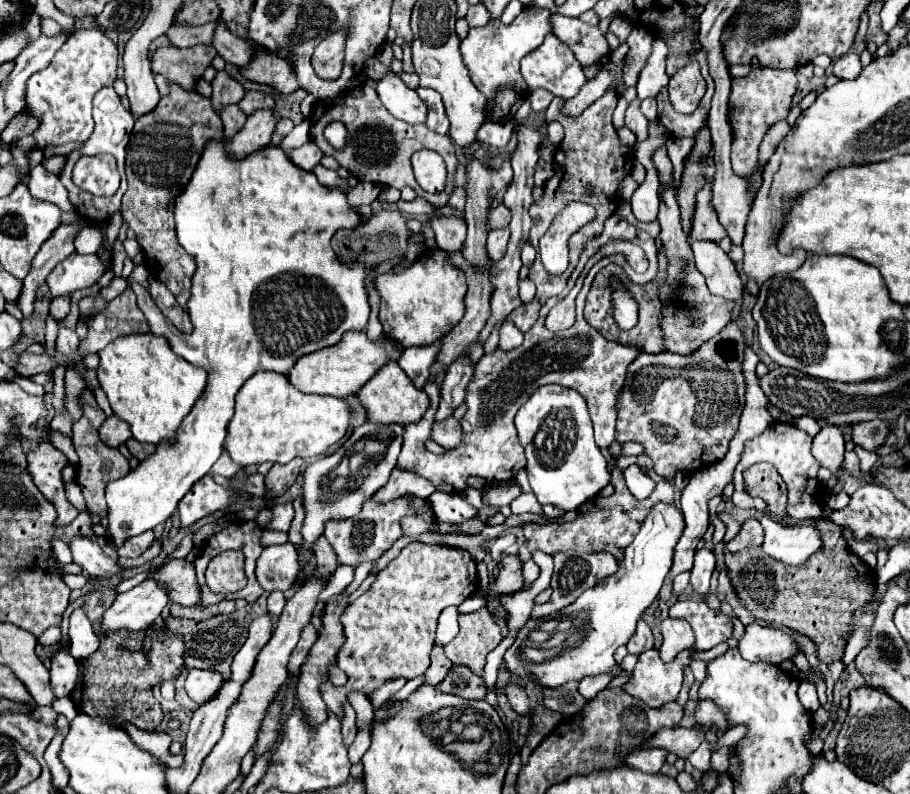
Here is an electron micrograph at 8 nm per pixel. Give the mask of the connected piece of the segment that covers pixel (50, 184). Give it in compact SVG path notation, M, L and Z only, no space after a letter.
M42 164L30 170L28 190L38 200L46 200L56 204L60 210L72 210L72 204L68 200L68 190L62 186L60 178L52 172L48 172Z

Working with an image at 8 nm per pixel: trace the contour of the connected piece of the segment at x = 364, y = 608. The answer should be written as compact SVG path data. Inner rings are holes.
M422 542L402 548L398 558L378 572L370 590L356 598L342 616L346 644L338 654L338 668L346 672L348 682L342 688L322 688L328 710L342 720L350 692L356 690L370 696L384 680L412 680L422 676L430 666L430 650L434 646L440 612L450 604L462 604L476 590L476 562L468 550Z

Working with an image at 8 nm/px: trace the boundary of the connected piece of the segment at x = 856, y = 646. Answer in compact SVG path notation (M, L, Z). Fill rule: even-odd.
M866 612L864 618L860 620L856 632L850 636L850 640L848 640L848 644L846 644L844 658L842 658L844 666L850 666L850 664L854 662L854 658L856 658L856 654L864 648L864 644L866 644L866 630L868 630L868 626L872 624L872 618L874 618L874 612Z

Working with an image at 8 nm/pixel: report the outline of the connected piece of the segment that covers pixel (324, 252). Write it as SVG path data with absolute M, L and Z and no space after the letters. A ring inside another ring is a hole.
M220 140L220 144L208 144L190 182L176 198L174 220L178 242L196 260L192 296L188 300L194 332L182 334L176 330L170 320L162 318L162 312L152 302L144 286L134 282L128 284L138 296L138 306L150 324L150 332L166 336L176 354L190 364L204 368L208 372L208 384L190 414L178 426L176 438L162 440L156 446L156 452L144 458L138 468L106 486L106 530L108 542L116 548L120 548L118 544L130 536L142 534L144 530L152 530L154 526L166 522L192 484L210 472L212 464L222 454L226 426L234 416L234 396L252 374L260 370L274 370L280 374L288 372L300 356L336 344L348 330L364 330L370 314L368 294L364 290L366 268L362 264L352 268L340 264L330 248L332 234L338 228L358 226L362 216L346 202L342 190L324 188L316 180L314 172L296 168L296 164L292 164L288 154L280 148L266 146L236 160L226 152L226 140Z

